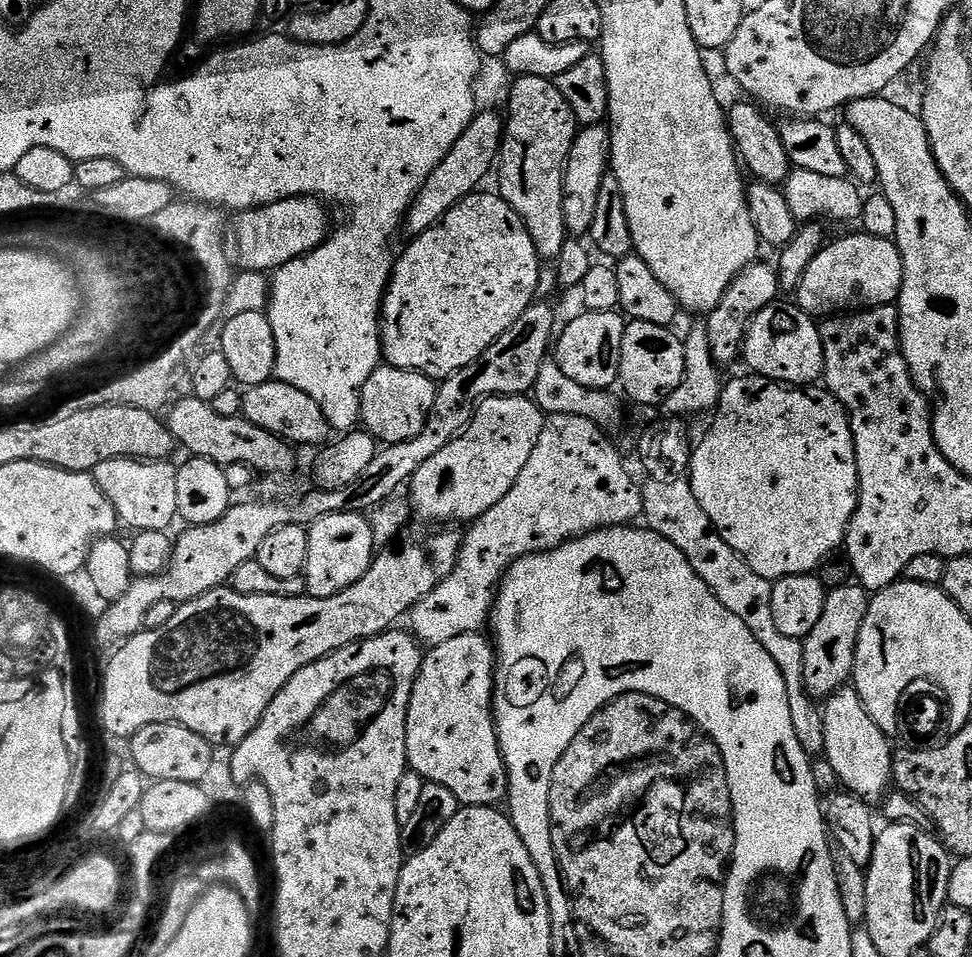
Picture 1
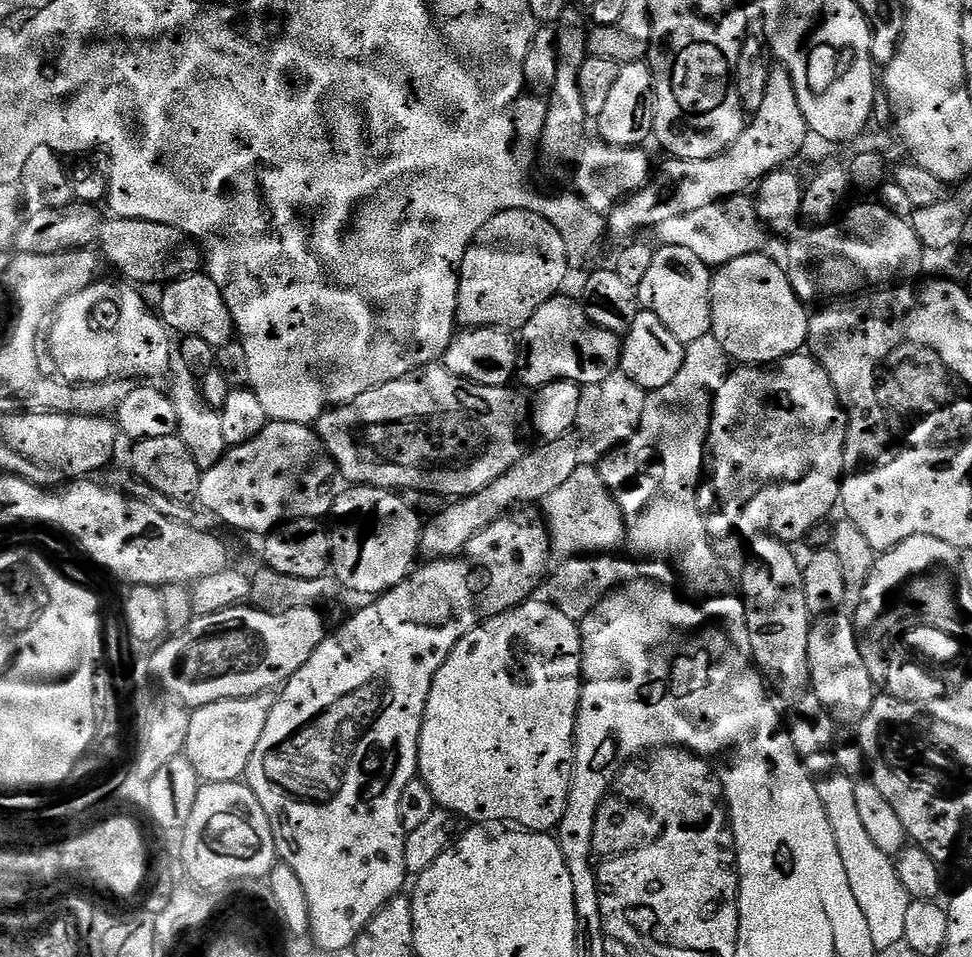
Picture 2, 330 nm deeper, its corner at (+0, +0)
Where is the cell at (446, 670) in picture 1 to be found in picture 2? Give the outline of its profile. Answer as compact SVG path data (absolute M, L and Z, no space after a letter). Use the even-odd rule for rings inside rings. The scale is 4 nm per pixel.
M529 598L516 608L507 608L502 614L479 624L470 634L466 634L450 650L446 662L434 674L434 682L430 686L430 698L426 702L424 721L420 731L420 763L419 779L430 786L430 794L434 794L437 805L448 812L464 816L468 822L484 822L480 820L509 820L509 825L530 832L547 832L559 829L564 811L568 805L568 795L572 789L572 769L576 759L576 711L580 708L580 689L582 687L582 665L580 663L580 630L578 624L566 618L544 598Z

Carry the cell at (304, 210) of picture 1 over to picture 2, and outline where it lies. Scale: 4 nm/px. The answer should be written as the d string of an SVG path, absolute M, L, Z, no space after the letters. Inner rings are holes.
M108 218L103 221L98 237L98 248L103 259L121 272L125 281L137 286L157 284L163 286L184 276L194 276L202 268L202 249L182 230L162 226L162 222L121 220Z

